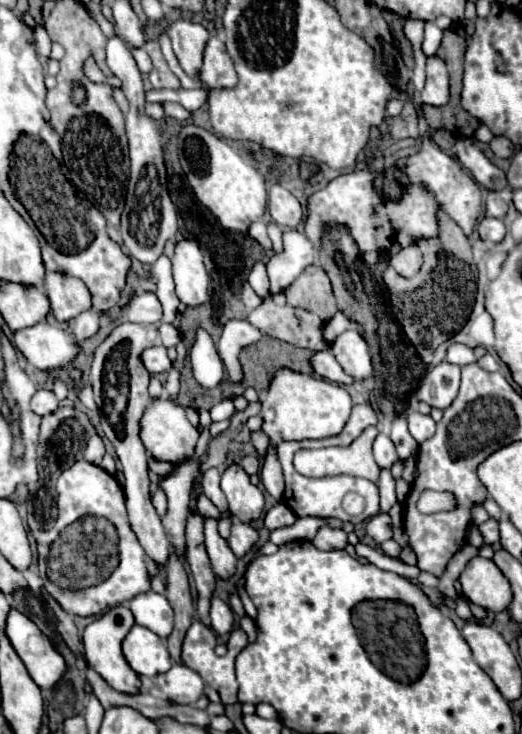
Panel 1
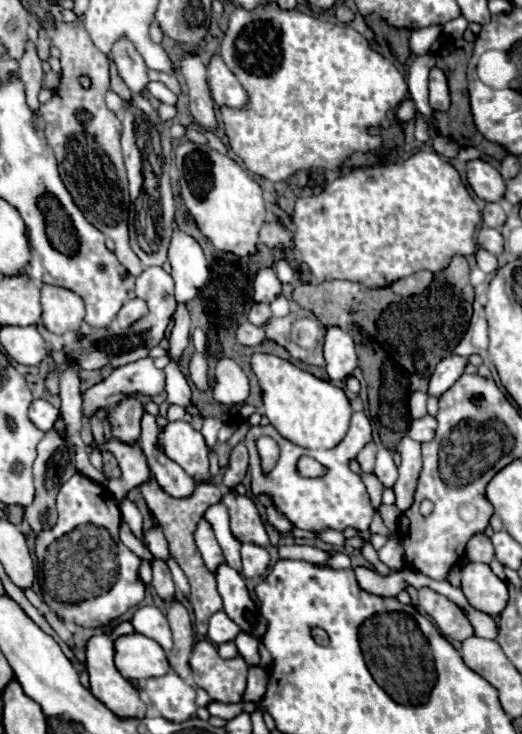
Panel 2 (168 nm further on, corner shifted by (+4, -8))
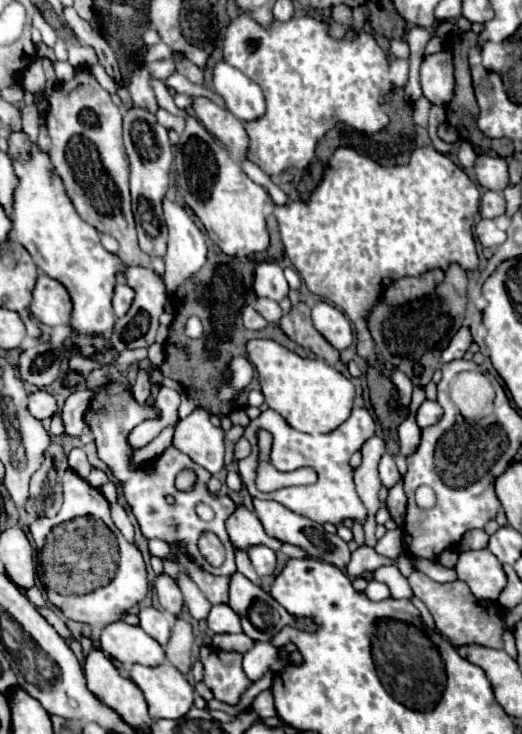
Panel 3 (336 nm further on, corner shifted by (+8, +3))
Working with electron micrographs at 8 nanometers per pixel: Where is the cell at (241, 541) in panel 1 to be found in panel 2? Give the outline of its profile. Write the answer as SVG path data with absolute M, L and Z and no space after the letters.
M242 544L242 564L244 564L242 574L246 578L258 578L258 576L262 576L268 570L270 554L262 546Z

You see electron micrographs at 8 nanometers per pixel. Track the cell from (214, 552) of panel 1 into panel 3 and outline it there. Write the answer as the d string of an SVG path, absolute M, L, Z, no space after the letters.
M238 571L230 575L228 605L238 613L244 633L254 641L270 641L270 637L274 637L282 625L294 621L294 617L288 615L282 605L278 605L268 593L264 593L258 585L254 585Z

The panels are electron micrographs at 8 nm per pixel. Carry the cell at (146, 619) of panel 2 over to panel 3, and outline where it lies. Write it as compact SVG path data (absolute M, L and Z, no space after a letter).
M144 607L138 613L140 619L140 627L154 637L160 645L166 645L170 639L170 631L172 631L172 621L168 619L168 615L164 611L158 611L156 607Z

